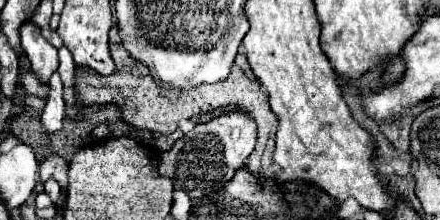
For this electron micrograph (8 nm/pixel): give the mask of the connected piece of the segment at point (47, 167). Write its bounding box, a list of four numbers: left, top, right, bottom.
[38,155,68,190]

